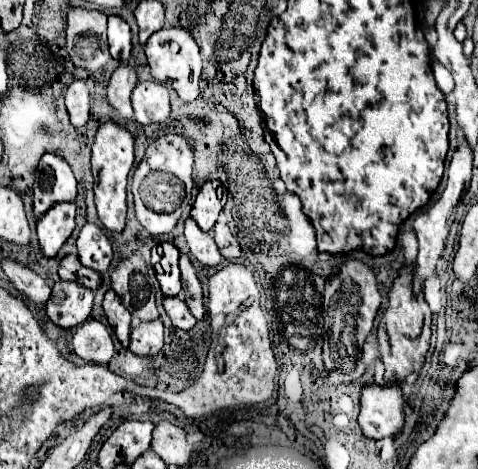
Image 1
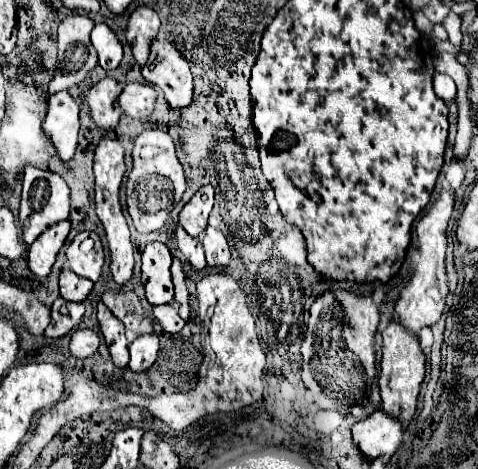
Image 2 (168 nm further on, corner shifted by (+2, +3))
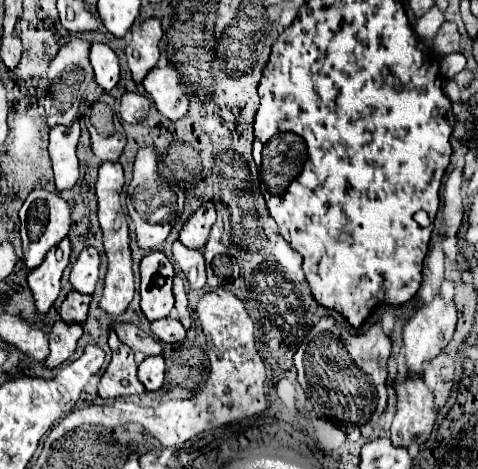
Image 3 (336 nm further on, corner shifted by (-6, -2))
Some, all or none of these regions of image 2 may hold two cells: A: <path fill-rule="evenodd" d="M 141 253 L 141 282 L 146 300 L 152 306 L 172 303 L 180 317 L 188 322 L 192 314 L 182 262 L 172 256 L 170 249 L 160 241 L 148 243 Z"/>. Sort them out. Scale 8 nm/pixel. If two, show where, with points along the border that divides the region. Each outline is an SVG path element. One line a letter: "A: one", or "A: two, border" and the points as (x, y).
A: two, border (173, 258), (170, 266), (174, 290), (172, 302)

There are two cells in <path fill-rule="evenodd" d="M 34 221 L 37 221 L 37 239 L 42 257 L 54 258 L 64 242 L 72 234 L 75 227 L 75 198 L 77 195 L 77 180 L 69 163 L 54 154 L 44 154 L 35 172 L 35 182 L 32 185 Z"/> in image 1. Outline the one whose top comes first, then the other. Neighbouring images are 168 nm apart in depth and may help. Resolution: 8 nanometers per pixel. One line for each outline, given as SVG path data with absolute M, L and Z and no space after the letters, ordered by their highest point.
M44 154L32 185L34 221L63 202L75 202L77 180L69 163L54 154Z
M75 202L54 205L37 220L37 239L42 257L54 258L75 227Z

